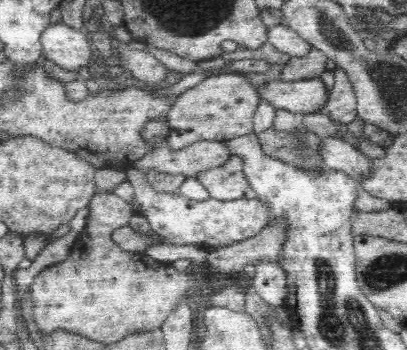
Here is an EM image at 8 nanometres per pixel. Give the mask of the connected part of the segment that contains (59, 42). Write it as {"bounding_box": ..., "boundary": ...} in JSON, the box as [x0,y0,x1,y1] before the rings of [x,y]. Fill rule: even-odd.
{"bounding_box":[40,22,93,76],"boundary":[[[61,22],[49,23],[40,38],[43,57],[83,76],[85,66],[93,55],[93,52],[89,52],[86,37],[85,30],[75,30]]]}

